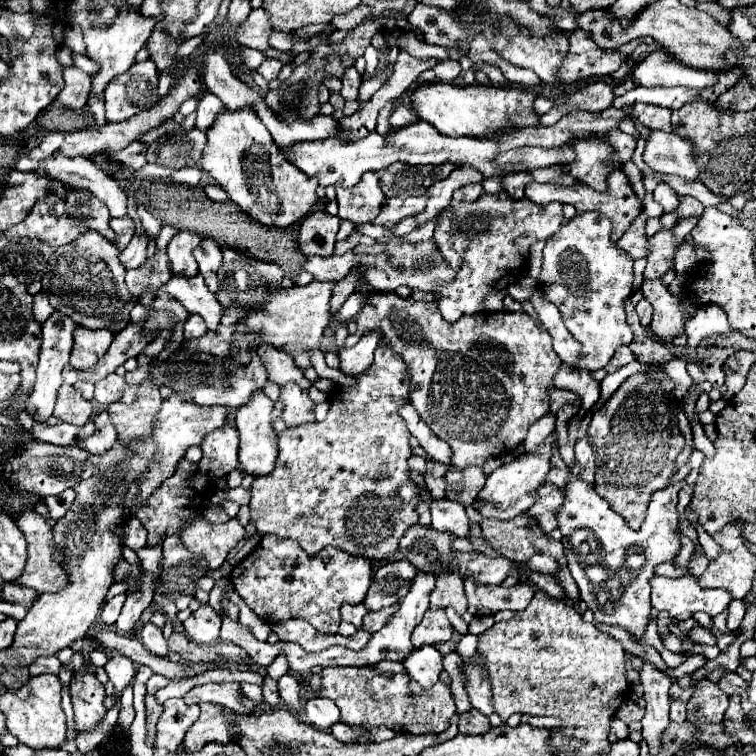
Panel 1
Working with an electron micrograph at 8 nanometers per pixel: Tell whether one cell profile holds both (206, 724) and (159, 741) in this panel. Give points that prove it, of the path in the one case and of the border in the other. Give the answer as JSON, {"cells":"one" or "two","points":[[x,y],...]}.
{"cells":"two","points":[[181,750],[186,732],[199,718],[201,712],[199,705]]}

